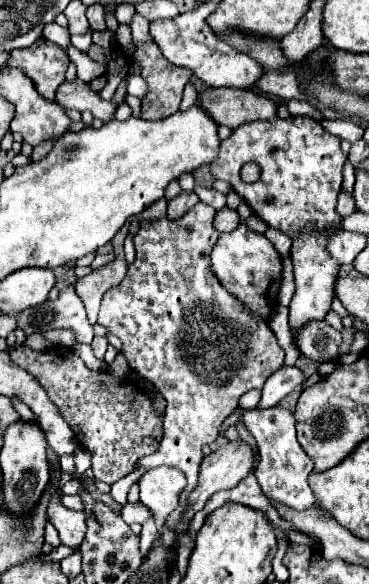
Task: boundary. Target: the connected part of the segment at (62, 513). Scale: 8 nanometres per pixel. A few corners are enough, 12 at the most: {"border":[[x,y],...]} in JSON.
{"border":[[48,447],[54,467],[48,521],[62,545],[78,549],[86,533],[86,515],[60,501],[60,463]]}

